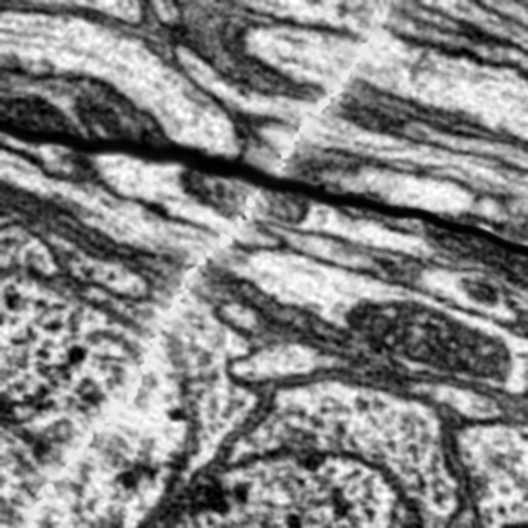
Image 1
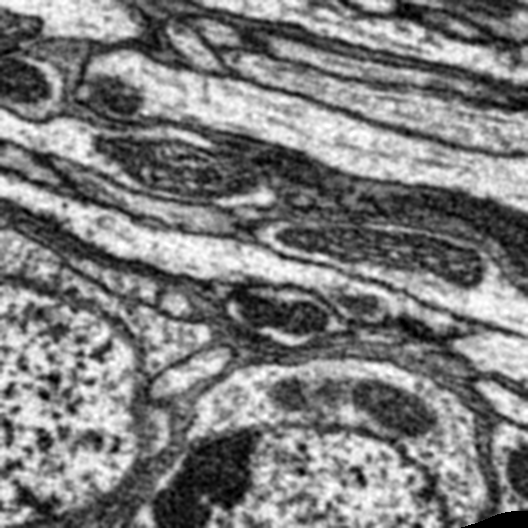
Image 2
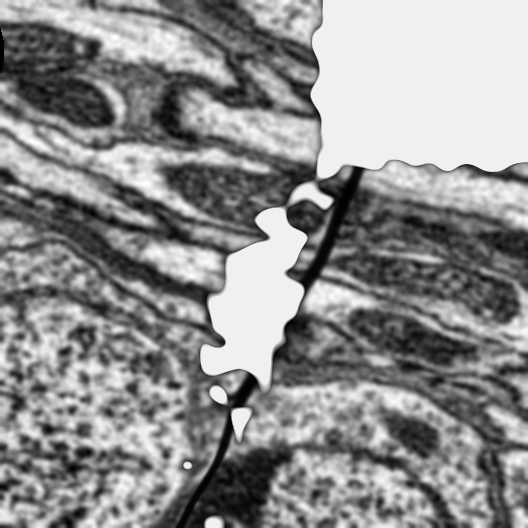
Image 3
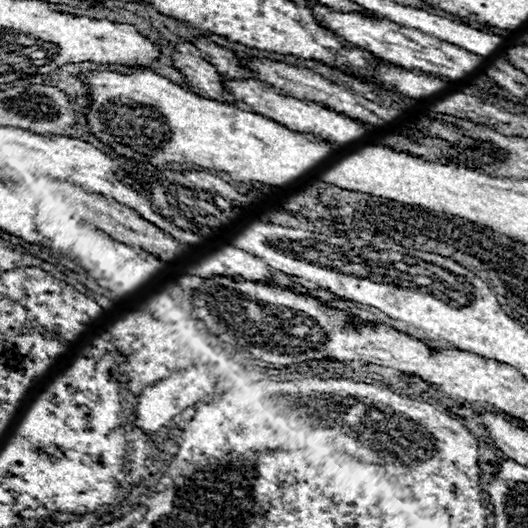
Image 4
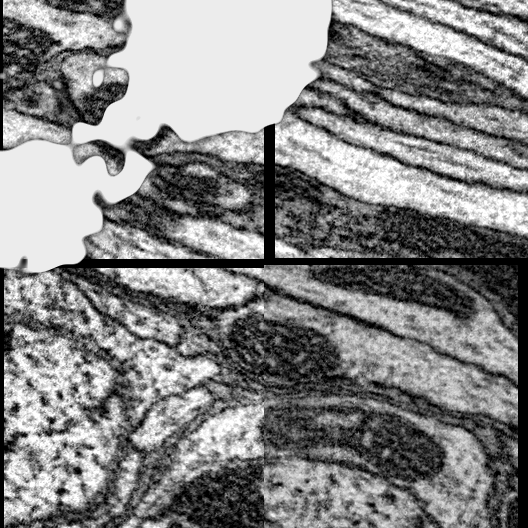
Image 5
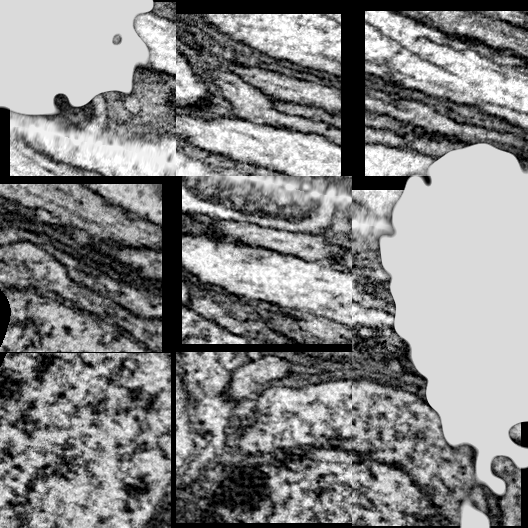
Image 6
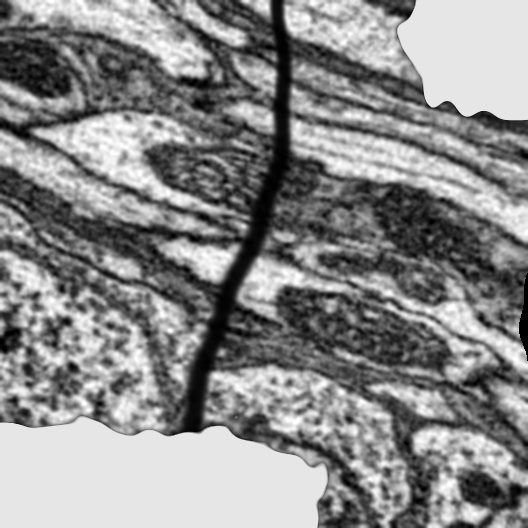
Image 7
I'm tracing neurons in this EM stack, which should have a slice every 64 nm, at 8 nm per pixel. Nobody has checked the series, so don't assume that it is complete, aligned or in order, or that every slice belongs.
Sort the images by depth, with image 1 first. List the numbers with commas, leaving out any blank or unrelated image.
1, 7, 6, 3, 2, 4, 5

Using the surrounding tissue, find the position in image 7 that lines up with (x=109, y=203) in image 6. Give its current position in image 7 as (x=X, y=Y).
(x=84, y=168)

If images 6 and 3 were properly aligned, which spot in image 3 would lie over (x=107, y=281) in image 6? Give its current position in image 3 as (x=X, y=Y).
(x=138, y=279)

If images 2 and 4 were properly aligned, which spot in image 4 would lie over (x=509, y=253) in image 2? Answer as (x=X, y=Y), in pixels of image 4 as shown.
(x=506, y=283)

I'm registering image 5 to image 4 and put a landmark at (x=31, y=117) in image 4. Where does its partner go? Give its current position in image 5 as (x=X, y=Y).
(x=34, y=109)

